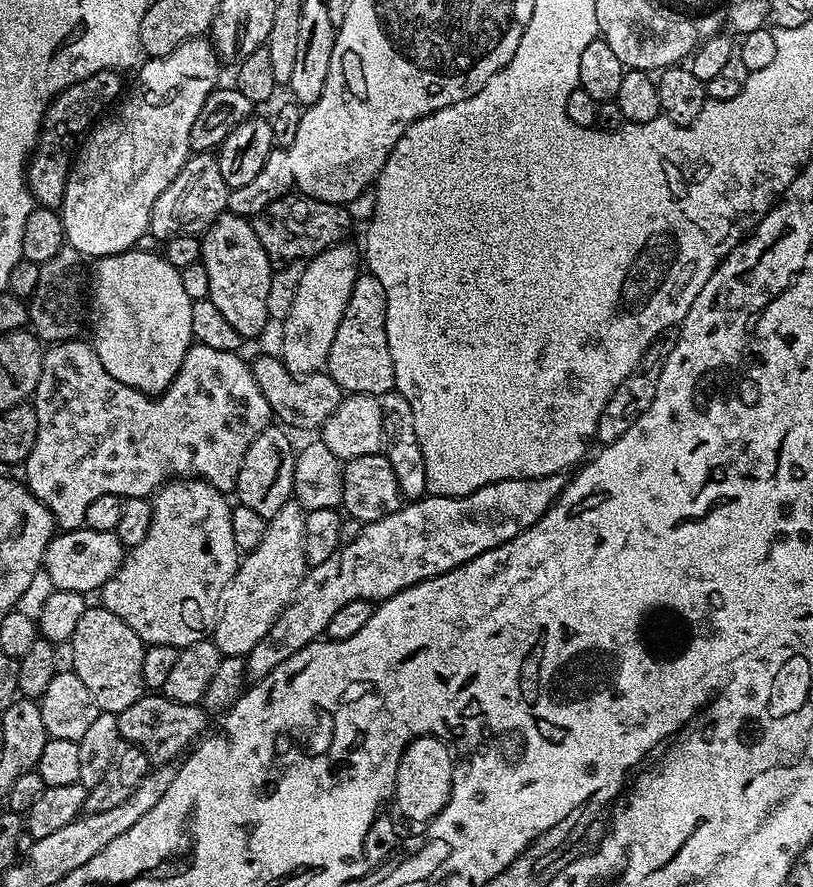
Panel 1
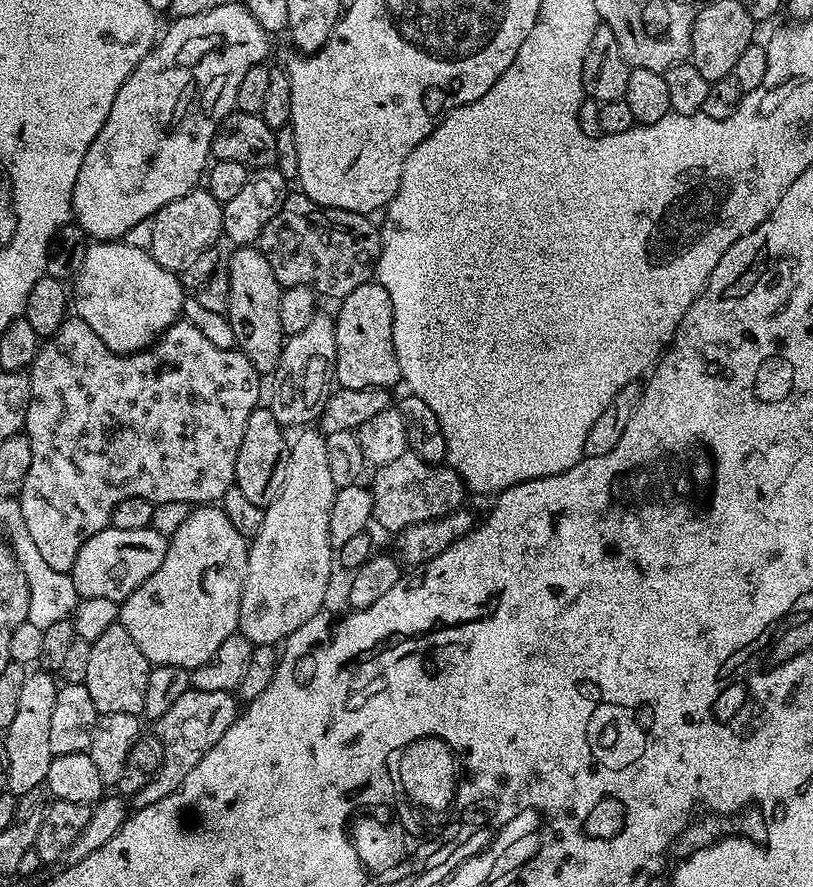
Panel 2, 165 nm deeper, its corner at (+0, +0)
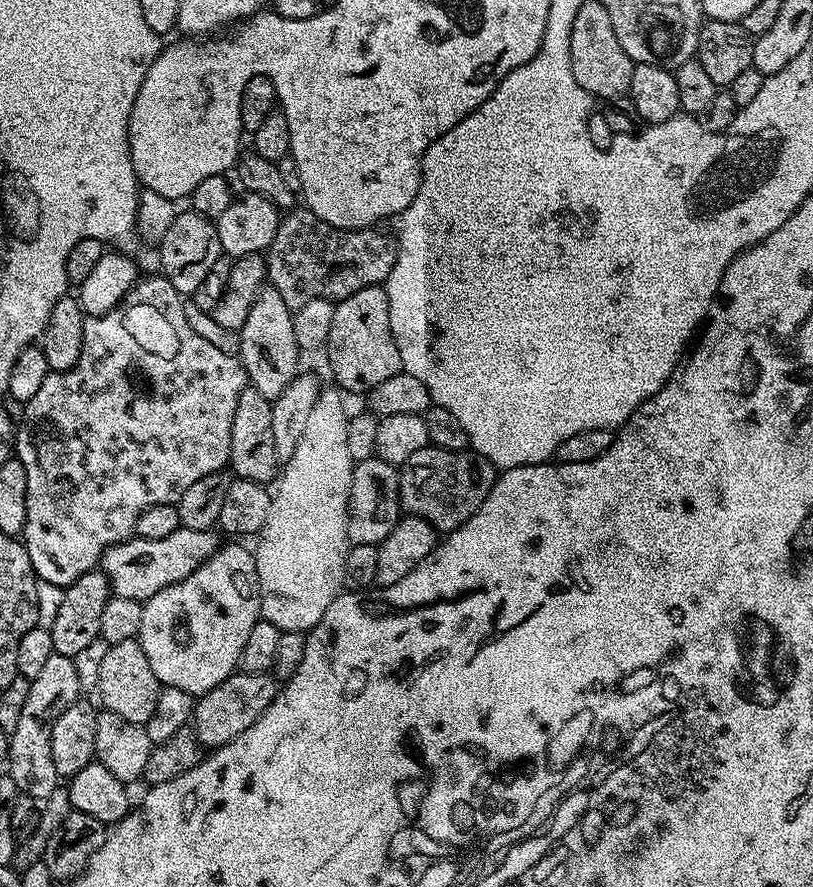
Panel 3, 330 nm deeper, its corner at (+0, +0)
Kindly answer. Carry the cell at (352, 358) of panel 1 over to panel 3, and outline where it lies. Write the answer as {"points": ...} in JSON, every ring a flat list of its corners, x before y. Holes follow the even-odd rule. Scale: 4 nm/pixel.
{"points":[[387,287,363,288,358,290,358,294,350,294,336,304,334,322,330,322,327,352,332,376,337,380,335,383,345,393,367,394,374,386,386,382,386,378,394,378,394,374,401,372,398,346,390,330,390,302]]}

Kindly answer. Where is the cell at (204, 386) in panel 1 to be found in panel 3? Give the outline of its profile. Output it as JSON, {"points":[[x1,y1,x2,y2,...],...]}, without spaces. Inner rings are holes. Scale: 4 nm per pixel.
{"points":[[155,274,156,276,148,276,137,279,136,285,124,295,123,300,117,308,112,308,106,314,101,316,85,315,84,325,82,326,82,354,78,358,78,362,69,372,53,372,49,371,48,377,42,382,42,387,34,393,34,398,30,398,23,405,24,417,19,417,16,424,16,442,14,445,15,459,22,462,22,466,26,470,26,522,22,533,22,543,24,549,30,554,30,562,36,571,36,579,45,580,53,583,62,589,73,584,78,578,82,578,82,574,93,571,99,565,100,559,104,557,104,551,110,546,120,544,122,541,129,539,135,533,136,523,138,522,138,514,142,514,142,510,150,510,150,506,158,506,159,504,176,504,182,498,182,494,186,494,186,489,194,486,194,482,198,482,198,478,206,478,206,474,214,474,215,472,225,471,229,467,228,459,230,458,230,426,234,426,234,410,238,410,238,398,242,394,242,390,248,384,248,376,244,372,244,367,240,364,236,356,226,354,222,350,218,350,218,346,206,342,206,338,201,338,195,332,194,326,190,326,190,322,186,322,186,310,184,309,185,301,182,299,178,290,174,290,174,286,165,278,163,274]]}

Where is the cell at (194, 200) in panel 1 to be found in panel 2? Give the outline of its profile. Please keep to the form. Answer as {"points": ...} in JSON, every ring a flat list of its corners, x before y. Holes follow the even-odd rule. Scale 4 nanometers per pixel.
{"points":[[197,186,192,191,182,194,182,198,174,198,162,210,158,210,152,217,153,238,148,251,152,253,154,262,158,266,179,270,198,254,198,250,206,250,213,247,221,239,224,227,224,205,219,204,214,194,208,192,207,187]]}

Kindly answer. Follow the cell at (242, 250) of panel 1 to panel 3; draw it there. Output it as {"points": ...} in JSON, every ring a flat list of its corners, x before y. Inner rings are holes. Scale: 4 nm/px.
{"points":[[265,286,258,294,246,322,239,330,240,351,238,359,248,376,248,384,258,390,267,400,275,400,292,384,292,379,301,371,302,353,294,338,293,309,282,302,282,294,271,286]]}

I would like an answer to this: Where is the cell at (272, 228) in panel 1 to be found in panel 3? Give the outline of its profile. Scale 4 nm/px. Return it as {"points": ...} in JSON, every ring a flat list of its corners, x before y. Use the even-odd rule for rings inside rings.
{"points":[[297,206,281,219,278,234,268,247,267,283,293,310,315,300,339,302,363,288,383,285,396,261,396,244,376,231,380,230,330,226,307,207]]}

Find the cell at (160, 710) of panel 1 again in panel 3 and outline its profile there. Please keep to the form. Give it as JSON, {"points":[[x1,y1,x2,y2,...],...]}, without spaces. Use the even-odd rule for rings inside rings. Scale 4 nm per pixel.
{"points":[[233,672,231,678,214,686,205,696,195,701,190,727,196,733,198,742,205,749,215,750,230,743,238,734,250,730,258,718,274,702,278,691,278,681,272,672]]}

